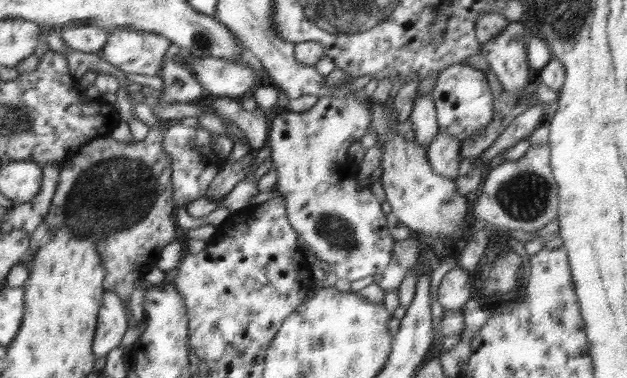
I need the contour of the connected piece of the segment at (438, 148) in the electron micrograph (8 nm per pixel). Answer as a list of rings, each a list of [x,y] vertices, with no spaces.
[[[438,133],[426,148],[432,171],[442,177],[455,180],[467,170],[467,163],[460,158],[460,143],[452,135]]]

